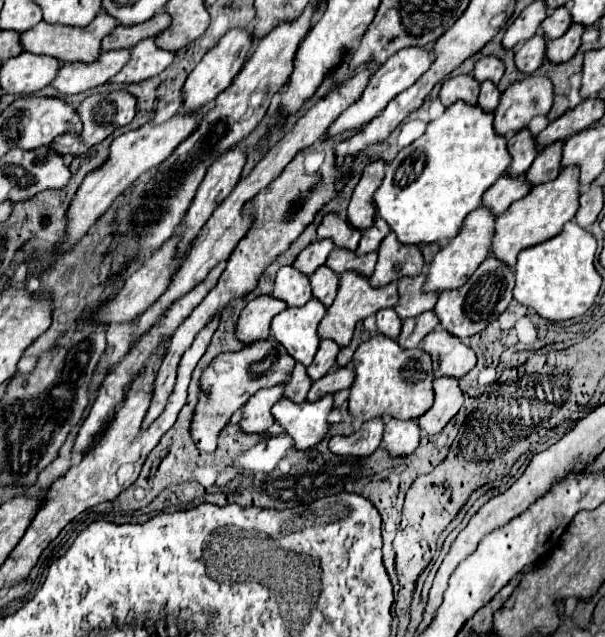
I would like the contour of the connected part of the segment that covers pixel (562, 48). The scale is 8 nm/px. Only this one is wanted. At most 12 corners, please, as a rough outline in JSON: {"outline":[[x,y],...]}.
{"outline":[[580,24],[546,42],[546,60],[570,60],[580,46]]}

